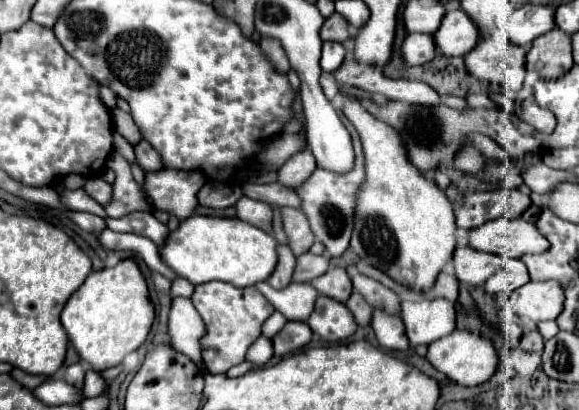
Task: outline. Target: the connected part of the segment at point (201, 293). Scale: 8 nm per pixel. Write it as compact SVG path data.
M206 282L196 286L192 302L206 324L206 334L200 338L200 348L204 366L210 374L226 374L232 366L240 364L246 356L246 350L260 336L264 320L274 312L268 300L264 300L264 296L260 296L254 286L236 288L224 282Z

